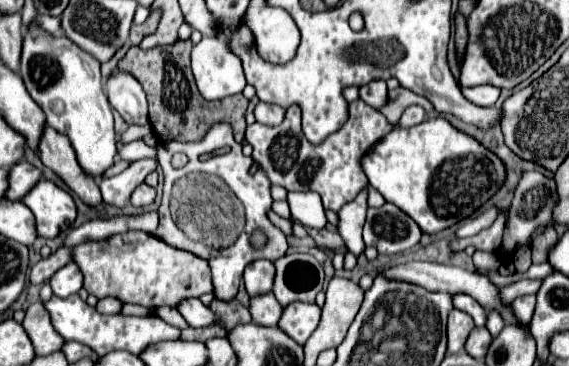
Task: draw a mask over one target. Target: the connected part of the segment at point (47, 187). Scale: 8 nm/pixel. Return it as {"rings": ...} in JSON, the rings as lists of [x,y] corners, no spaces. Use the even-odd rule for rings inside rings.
{"rings":[[[41,179],[27,195],[23,195],[21,203],[33,211],[37,237],[43,239],[53,239],[67,231],[77,217],[73,197],[47,179]]]}

